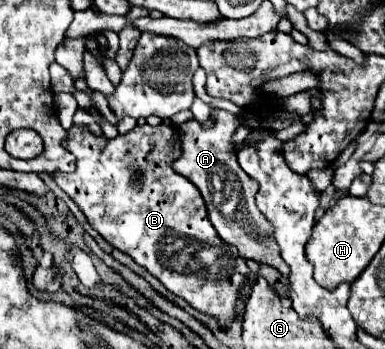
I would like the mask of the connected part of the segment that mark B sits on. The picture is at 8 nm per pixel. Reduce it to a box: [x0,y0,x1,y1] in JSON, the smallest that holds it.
[53,124,245,328]

